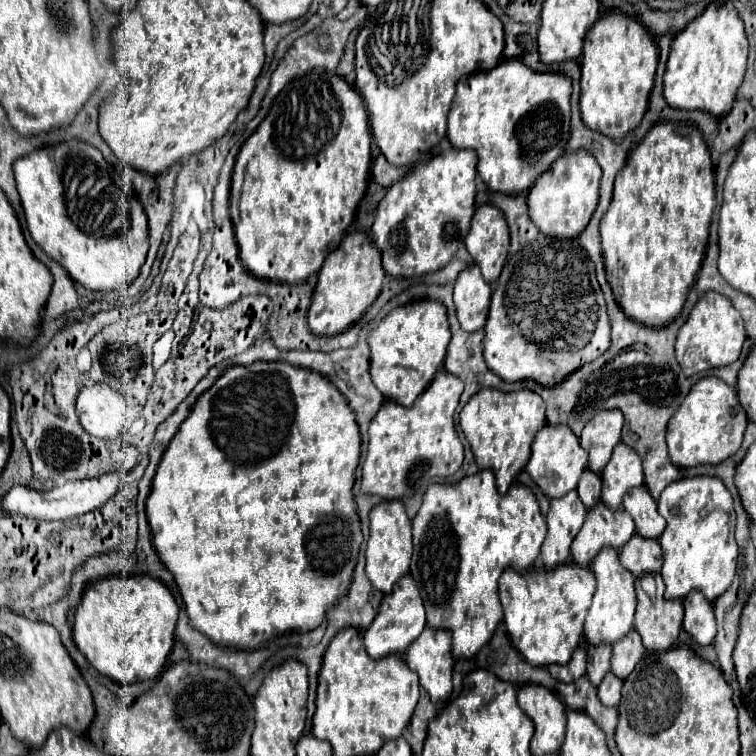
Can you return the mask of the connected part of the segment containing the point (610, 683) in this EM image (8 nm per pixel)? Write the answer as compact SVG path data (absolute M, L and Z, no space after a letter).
M605 674L605 678L601 680L601 684L597 686L597 696L605 706L617 706L617 702L621 700L621 686L623 680L619 680L615 674Z

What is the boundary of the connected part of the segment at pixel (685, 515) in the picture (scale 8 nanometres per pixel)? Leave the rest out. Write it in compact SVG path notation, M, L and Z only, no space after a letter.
M693 476L693 478L683 478L683 480L677 480L673 484L669 484L663 492L661 492L661 498L659 498L659 514L667 520L667 526L663 530L663 534L659 536L659 544L663 548L663 568L661 568L661 576L663 576L663 582L665 582L665 598L685 598L685 594L689 594L689 590L699 590L703 592L703 596L707 600L715 600L719 594L723 594L727 590L727 586L731 584L733 576L735 576L735 570L737 570L737 544L735 544L735 520L733 520L733 498L729 494L729 490L725 488L725 484L715 478L715 476Z

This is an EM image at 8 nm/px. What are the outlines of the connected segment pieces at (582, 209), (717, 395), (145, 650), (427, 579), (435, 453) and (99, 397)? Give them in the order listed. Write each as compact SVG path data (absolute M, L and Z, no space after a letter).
M585 150L561 154L561 158L557 158L553 166L545 170L527 192L531 222L545 236L577 238L581 230L585 230L593 210L597 208L599 182L601 182L601 168L597 166L597 162L593 162L591 154L585 154Z
M715 376L701 378L667 424L669 458L675 466L683 468L691 468L697 464L719 464L737 452L743 440L745 426L747 414L737 400L735 388L727 386Z
M107 576L89 584L79 604L69 612L73 642L89 664L119 684L151 680L159 674L175 644L175 622L179 606L171 590L157 578Z
M479 470L457 484L429 484L423 504L413 518L413 558L411 578L421 592L427 612L427 626L447 628L453 634L453 656L473 658L493 636L503 618L497 596L497 580L507 566L515 570L531 568L547 536L547 524L539 510L537 498L525 484L513 484L505 494L497 492L493 470Z
M439 370L429 388L411 408L385 400L369 424L369 448L361 466L361 492L385 500L405 498L427 486L435 478L455 474L463 464L463 444L455 430L453 414L463 392L463 382L455 374Z
M93 384L83 388L77 396L77 418L91 436L115 438L119 436L127 414L125 398L107 384Z

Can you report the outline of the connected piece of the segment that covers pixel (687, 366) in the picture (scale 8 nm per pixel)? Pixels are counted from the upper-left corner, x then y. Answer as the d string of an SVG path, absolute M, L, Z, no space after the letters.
M705 292L689 312L689 318L681 326L675 342L675 356L681 364L685 376L693 376L697 372L715 368L715 366L727 366L733 364L739 354L745 340L745 328L741 322L741 314L733 310L733 304L729 298L717 294L717 292Z

